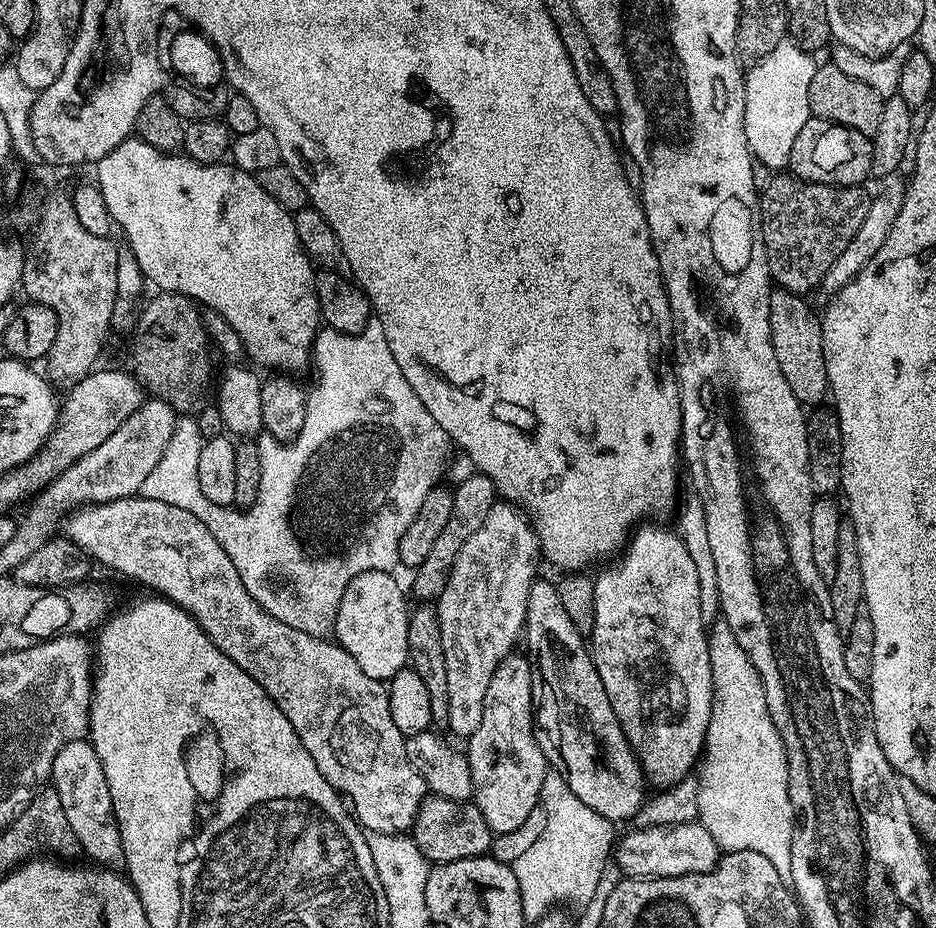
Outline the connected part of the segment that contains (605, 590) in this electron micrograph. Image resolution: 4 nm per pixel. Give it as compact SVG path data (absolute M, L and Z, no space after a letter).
M640 526L631 533L626 547L600 573L595 573L594 586L594 622L590 633L590 651L592 661L602 678L602 686L610 698L610 706L634 750L640 769L644 771L644 779L656 790L671 790L688 776L688 771L697 765L704 751L704 739L710 726L712 713L712 671L710 670L710 650L708 649L708 633L706 621L700 609L700 591L698 590L698 574L686 546L680 541L675 531L667 532L664 528L644 528Z

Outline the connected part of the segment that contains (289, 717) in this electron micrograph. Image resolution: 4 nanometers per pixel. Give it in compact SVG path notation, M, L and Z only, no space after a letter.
M137 494L118 498L117 501L105 504L85 504L83 507L76 508L67 519L69 519L68 525L65 526L63 535L80 547L85 556L91 558L95 563L97 560L98 563L105 564L106 567L113 568L114 571L121 572L122 575L129 576L132 580L137 580L140 584L145 584L148 590L159 594L165 600L172 601L180 608L185 608L198 622L200 629L214 642L214 646L218 646L218 650L222 650L222 654L226 654L226 658L230 658L238 666L242 666L242 670L246 670L246 674L250 674L250 678L254 678L254 682L258 682L258 686L262 686L262 690L266 690L266 694L270 694L274 706L278 706L278 710L282 710L282 714L286 714L286 722L290 722L290 726L294 726L294 734L298 734L298 738L302 742L302 746L306 746L310 758L314 758L314 766L318 766L318 770L322 770L322 778L326 778L326 782L330 782L330 786L334 786L341 797L347 801L361 828L368 832L380 832L383 836L404 834L411 829L420 804L424 801L426 785L418 774L418 770L414 770L414 766L410 766L410 758L406 758L406 746L404 745L406 738L400 733L398 726L394 726L394 718L390 718L390 698L385 681L369 678L362 670L362 666L358 666L358 662L354 662L354 658L350 658L346 649L341 648L331 639L323 636L311 636L302 630L294 630L294 626L286 626L286 622L278 622L278 618L265 612L261 604L246 590L246 586L242 586L242 582L238 578L238 570L234 570L234 562L230 562L226 550L222 550L218 538L214 538L214 534L210 534L210 530L206 530L206 526L202 522L198 522L198 518L194 518L194 514L190 514L190 510L182 510L179 506L169 506L167 502L154 502L154 498L146 498L143 494Z

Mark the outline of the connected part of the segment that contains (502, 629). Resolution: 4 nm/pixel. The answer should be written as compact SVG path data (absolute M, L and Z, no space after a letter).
M511 502L492 504L490 514L486 514L486 522L482 522L482 526L478 526L478 530L474 530L470 534L470 538L466 538L462 550L456 552L456 561L450 570L446 590L442 590L442 594L434 604L438 614L438 626L442 634L442 654L446 654L446 690L448 691L448 723L446 728L447 731L452 731L456 736L461 736L461 738L470 737L474 734L474 730L478 730L478 726L482 726L482 706L486 702L486 686L490 686L490 678L494 678L494 670L498 666L498 662L502 662L502 658L515 649L512 647L515 646L516 640L518 644L521 639L524 631L524 619L526 618L526 598L533 580L537 579L536 560L539 561L540 559L540 543L536 537L536 532L532 528L532 523L528 521L523 511Z

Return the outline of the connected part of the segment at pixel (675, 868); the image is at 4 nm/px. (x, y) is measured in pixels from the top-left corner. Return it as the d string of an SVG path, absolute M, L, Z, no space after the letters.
M698 822L690 824L663 824L660 828L636 828L619 837L614 848L614 864L628 878L655 878L658 876L685 876L702 874L716 867L722 855L710 830Z

